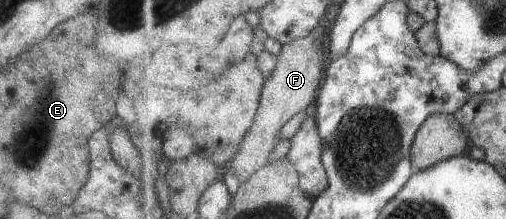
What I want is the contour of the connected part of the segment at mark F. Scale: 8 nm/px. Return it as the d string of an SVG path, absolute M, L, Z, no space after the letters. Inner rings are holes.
M321 22L311 35L291 41L281 47L277 67L269 77L262 91L260 107L255 117L255 123L243 139L239 153L227 167L239 182L247 181L255 171L270 163L269 157L275 146L281 141L283 126L299 112L305 111L315 104L317 89L322 87L323 79L323 25Z

